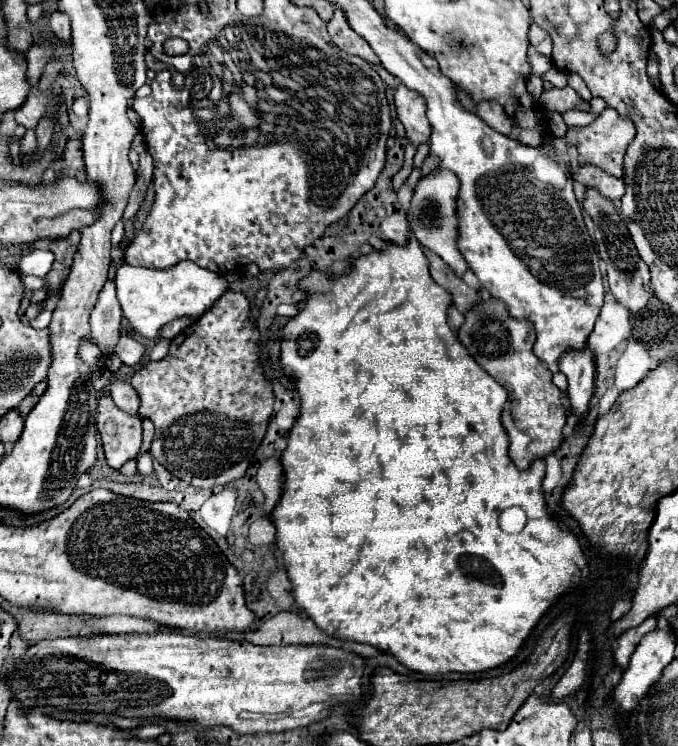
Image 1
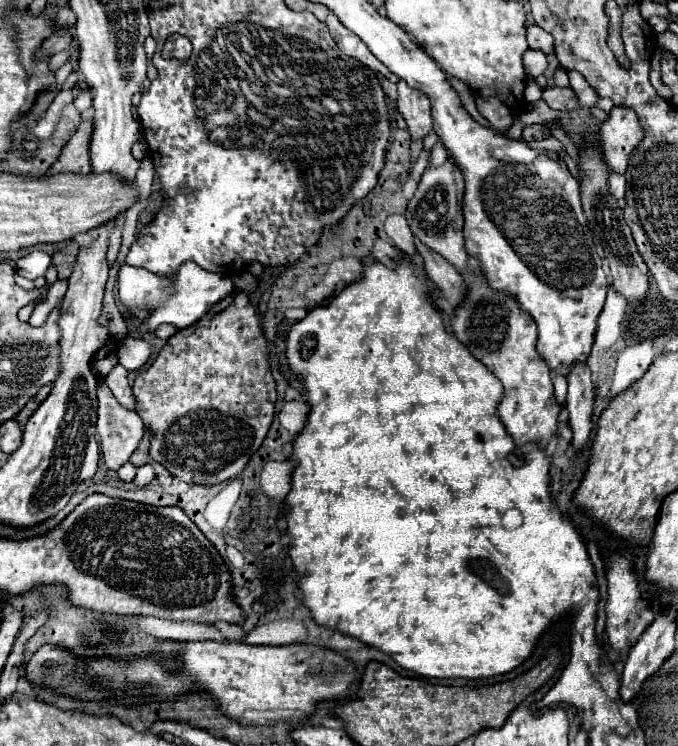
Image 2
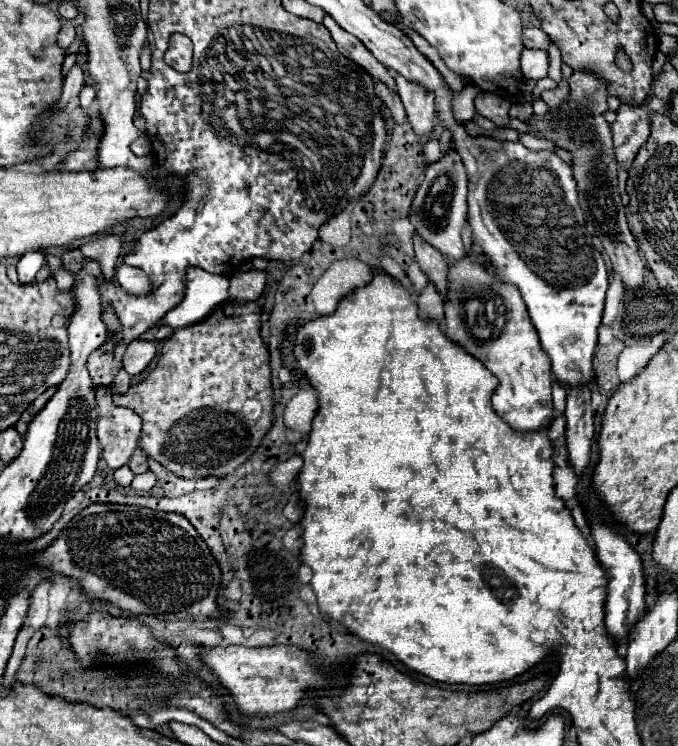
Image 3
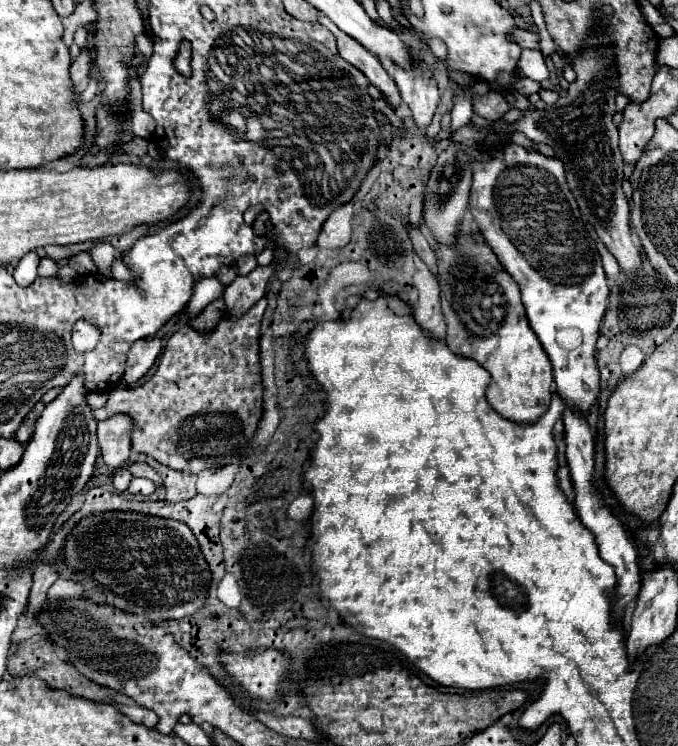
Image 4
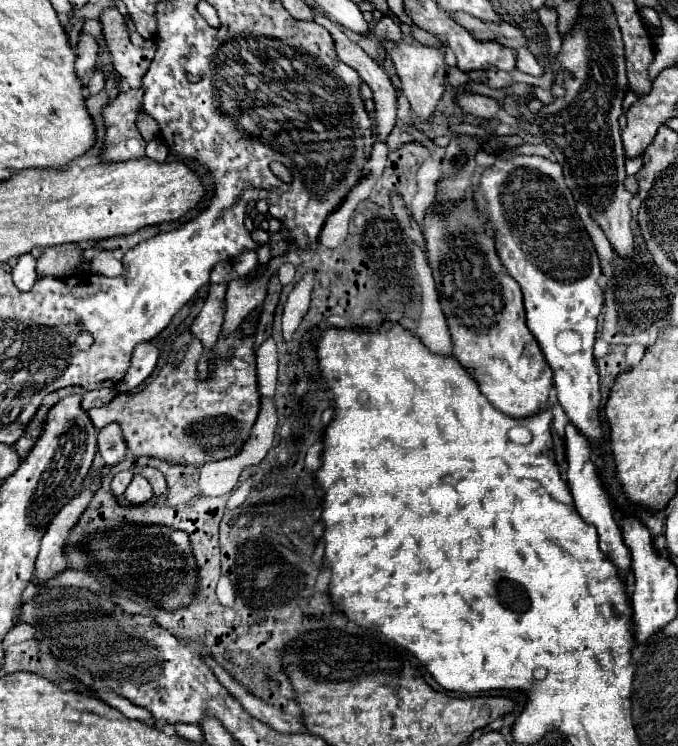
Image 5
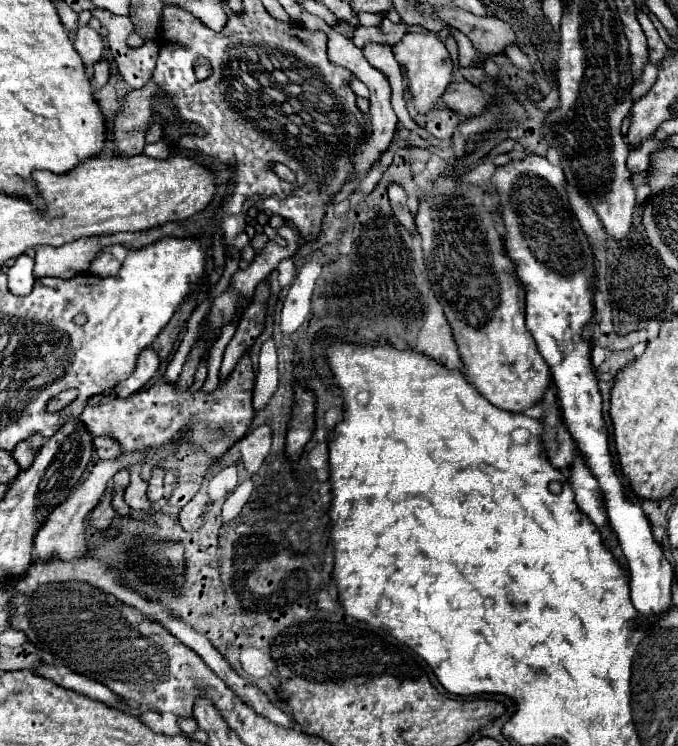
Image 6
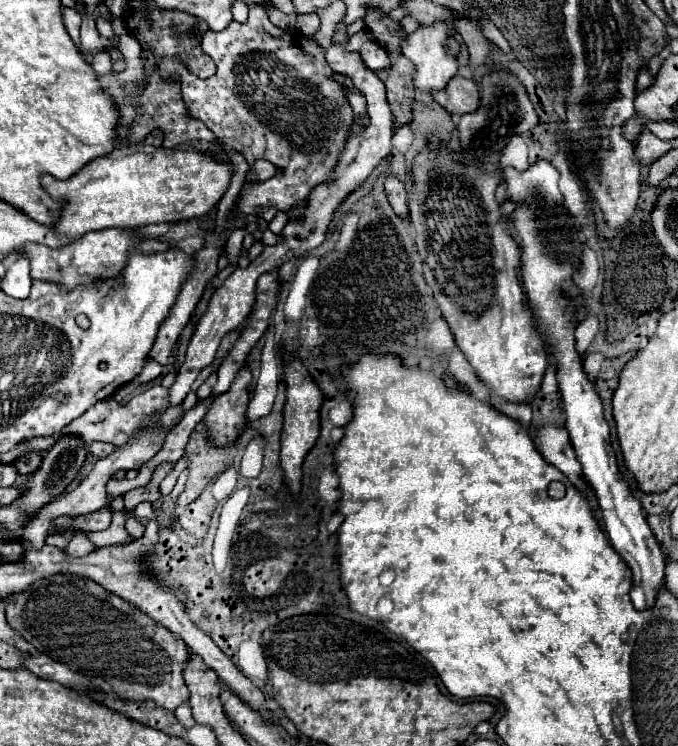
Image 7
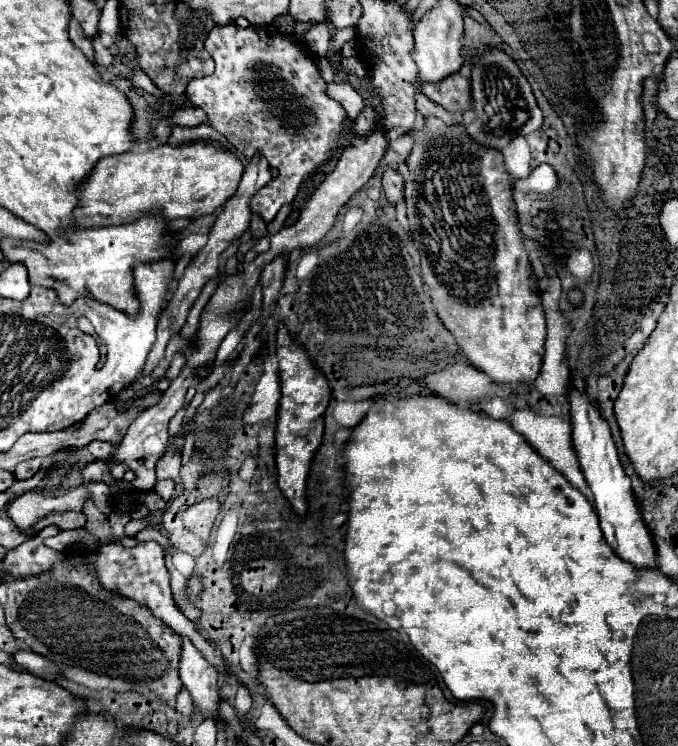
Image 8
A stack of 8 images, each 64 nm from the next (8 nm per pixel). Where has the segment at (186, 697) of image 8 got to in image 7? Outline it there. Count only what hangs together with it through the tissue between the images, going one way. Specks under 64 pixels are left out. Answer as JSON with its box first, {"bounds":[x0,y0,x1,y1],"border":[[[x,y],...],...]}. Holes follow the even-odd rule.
{"bounds":[176,704,196,730],"border":[[[184,704],[184,706],[180,706],[176,712],[176,718],[178,718],[178,722],[188,730],[188,728],[192,728],[196,722],[194,722],[194,718],[192,718],[192,712],[190,712],[190,706],[188,704]]]}

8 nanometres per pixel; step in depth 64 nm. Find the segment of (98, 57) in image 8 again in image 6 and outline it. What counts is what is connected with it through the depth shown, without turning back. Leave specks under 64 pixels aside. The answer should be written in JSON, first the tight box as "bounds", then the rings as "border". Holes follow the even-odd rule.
{"bounds":[92,60,108,90],"border":[[[98,60],[94,64],[94,78],[92,78],[92,88],[100,90],[106,82],[108,82],[108,62],[106,60]]]}

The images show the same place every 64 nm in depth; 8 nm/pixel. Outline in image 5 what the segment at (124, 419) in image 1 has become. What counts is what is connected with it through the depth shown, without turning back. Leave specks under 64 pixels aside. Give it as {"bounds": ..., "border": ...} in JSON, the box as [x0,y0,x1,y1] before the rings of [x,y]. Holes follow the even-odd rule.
{"bounds":[98,422,128,466],"border":[[[112,422],[98,430],[98,450],[108,466],[114,466],[126,458],[128,446],[118,422]]]}

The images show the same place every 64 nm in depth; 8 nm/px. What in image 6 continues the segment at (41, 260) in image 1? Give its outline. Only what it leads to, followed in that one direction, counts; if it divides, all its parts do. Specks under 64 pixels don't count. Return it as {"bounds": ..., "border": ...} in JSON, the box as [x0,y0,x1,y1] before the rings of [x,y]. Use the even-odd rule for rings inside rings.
{"bounds":[8,254,36,296],"border":[[[22,254],[16,258],[16,264],[8,270],[8,286],[14,294],[24,296],[32,290],[34,280],[36,280],[32,268],[34,268],[34,260],[30,256]]]}

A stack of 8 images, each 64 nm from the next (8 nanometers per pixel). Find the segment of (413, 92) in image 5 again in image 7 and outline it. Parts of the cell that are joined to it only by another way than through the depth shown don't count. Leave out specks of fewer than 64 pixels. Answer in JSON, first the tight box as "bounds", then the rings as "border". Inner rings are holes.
{"bounds":[402,20,458,94],"border":[[[438,20],[434,26],[420,26],[414,34],[406,36],[406,40],[402,42],[402,54],[416,66],[416,72],[414,72],[414,88],[416,90],[426,92],[426,94],[438,92],[448,84],[450,78],[456,76],[456,72],[458,72],[456,58],[446,48],[446,38],[452,30],[454,30],[452,22]]]}

